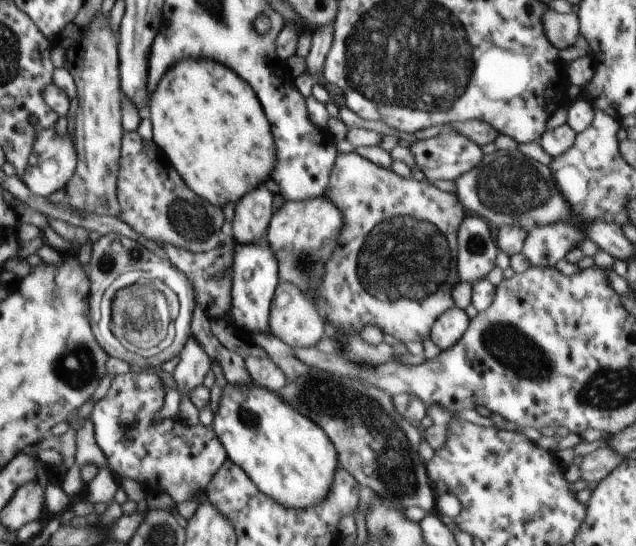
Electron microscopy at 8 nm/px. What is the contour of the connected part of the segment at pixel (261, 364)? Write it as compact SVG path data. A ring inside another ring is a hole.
M250 355L244 360L252 382L259 387L278 392L287 383L284 372L268 355L264 358Z

